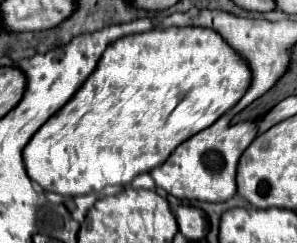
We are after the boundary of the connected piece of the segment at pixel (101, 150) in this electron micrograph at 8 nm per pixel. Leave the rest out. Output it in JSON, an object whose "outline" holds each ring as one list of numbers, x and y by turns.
{"outline":[[167,27,127,35,113,41,99,59,99,67,77,89,71,103,49,117,23,151,23,163,31,181,59,195,97,193,107,185,125,185,133,177,165,163,177,145,215,123,247,91,251,71,247,63,221,39,203,27]]}

